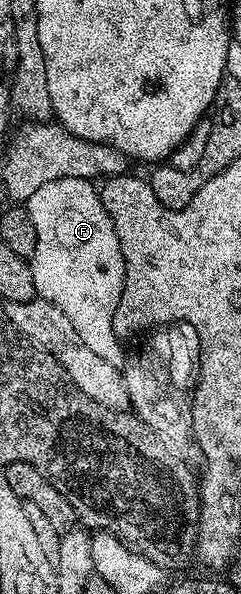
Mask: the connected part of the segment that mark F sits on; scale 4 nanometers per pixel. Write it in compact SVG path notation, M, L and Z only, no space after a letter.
M63 178L55 182L47 182L47 186L39 186L35 194L27 202L31 223L35 226L35 250L31 257L35 290L42 300L51 302L63 314L67 314L71 326L79 338L83 338L83 346L88 346L94 354L99 354L103 362L120 365L122 341L118 340L113 329L115 306L121 297L125 281L125 263L119 250L119 238L115 234L115 226L103 210L100 191L90 181L83 178Z

